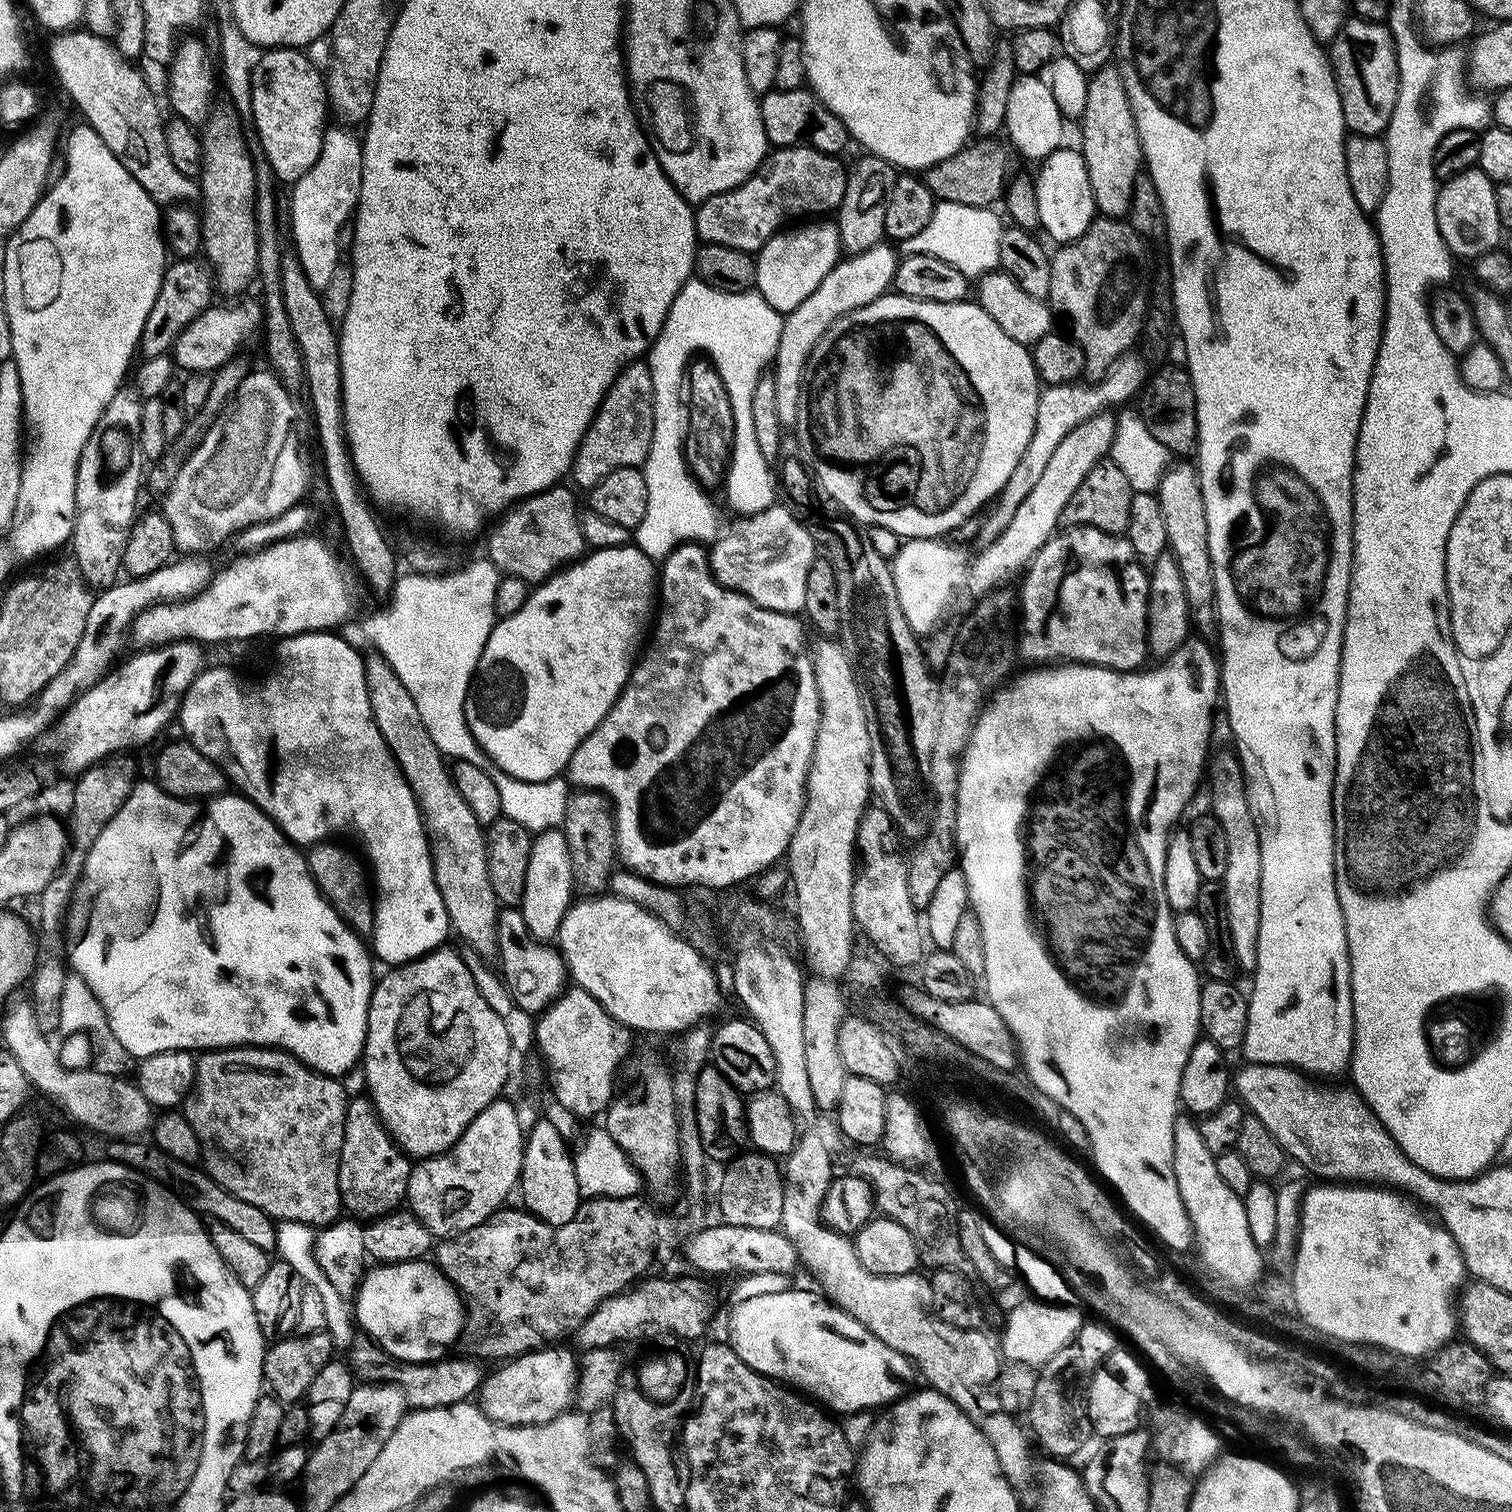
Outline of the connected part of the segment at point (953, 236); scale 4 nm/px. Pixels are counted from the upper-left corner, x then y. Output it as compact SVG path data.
M939 200L925 229L914 238L899 241L899 253L903 257L930 255L954 266L967 276L981 275L986 268L984 265L984 215L986 210L982 207Z

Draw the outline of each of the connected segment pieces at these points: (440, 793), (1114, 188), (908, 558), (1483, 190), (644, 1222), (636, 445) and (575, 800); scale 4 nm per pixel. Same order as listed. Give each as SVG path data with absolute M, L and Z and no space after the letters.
M372 642L363 644L360 652L364 657L371 713L374 714L375 725L378 726L390 754L400 767L404 781L410 786L420 806L433 855L434 878L446 906L451 931L455 935L457 932L478 955L495 957L498 952L498 901L490 886L485 829L474 818L470 806L466 806L462 794L458 794L445 757L441 756L438 746L434 746L434 738L430 738L426 726L422 726L422 714L418 714L414 700L407 693L400 678L392 672L388 659L377 645Z
M1105 66L1091 73L1086 94L1086 110L1078 121L1080 127L1079 151L1084 153L1084 161L1090 174L1090 186L1096 199L1096 210L1101 216L1113 218L1127 217L1132 209L1132 187L1136 185L1136 177L1142 172L1142 153L1140 139L1136 133L1136 119L1128 101L1128 84L1120 77L1120 72L1113 66Z
M944 538L907 539L899 545L897 553L891 559L890 584L893 584L894 598L913 633L928 631L935 626L947 608L953 607L954 601L944 596L944 552L952 547Z
M1479 166L1462 170L1462 174L1443 181L1437 187L1434 218L1438 222L1438 234L1442 234L1442 242L1446 242L1453 257L1460 259L1461 256L1467 262L1474 262L1482 254L1495 252L1501 247L1502 225L1496 189L1497 185L1482 174Z
M639 1194L581 1199L578 1214L566 1222L566 1226L550 1226L523 1207L504 1206L478 1226L441 1239L434 1248L434 1263L464 1302L466 1319L462 1345L468 1351L465 1353L486 1362L488 1359L504 1362L539 1350L549 1342L556 1342L559 1336L582 1327L584 1323L587 1325L601 1304L621 1295L629 1285L639 1281L656 1260L653 1233L658 1212L643 1198Z
M637 358L624 365L602 398L588 433L581 438L576 457L572 459L570 480L577 489L591 490L598 481L606 478L606 474L623 468L640 468L648 461L654 438L653 398L654 382L647 363Z
M595 790L573 791L568 798L562 831L573 864L575 887L584 894L607 893L618 868L616 822L608 797Z

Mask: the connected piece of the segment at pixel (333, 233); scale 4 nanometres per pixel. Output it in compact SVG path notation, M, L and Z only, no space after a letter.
M325 127L322 138L322 150L318 154L318 162L302 174L296 183L291 185L292 192L292 244L296 247L296 256L300 259L300 268L312 288L328 288L336 276L336 267L340 264L340 231L344 223L349 223L354 209L360 199L362 186L362 162L364 149L359 135L347 132L344 128Z

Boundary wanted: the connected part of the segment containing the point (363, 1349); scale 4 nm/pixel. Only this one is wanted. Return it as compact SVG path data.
M364 1334L358 1336L352 1344L352 1353L346 1357L353 1373L364 1382L391 1382L398 1385L404 1391L409 1409L448 1407L467 1401L480 1391L480 1383L484 1380L486 1372L485 1369L480 1369L482 1364L479 1359L441 1358L427 1364L405 1364L389 1356L375 1340L369 1340Z

